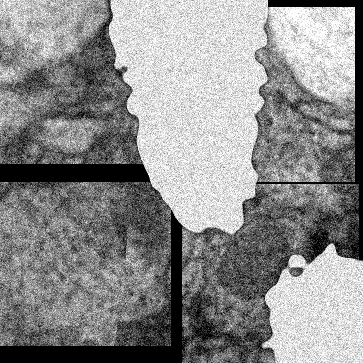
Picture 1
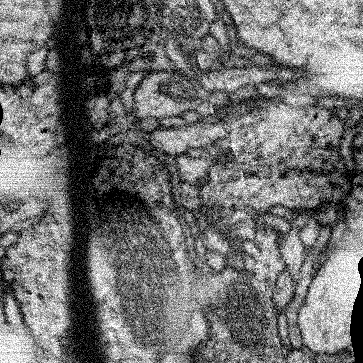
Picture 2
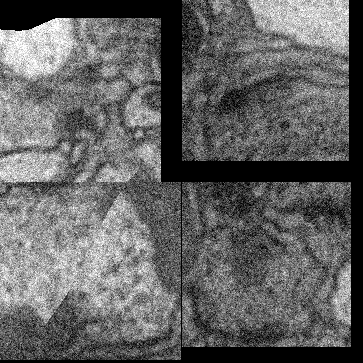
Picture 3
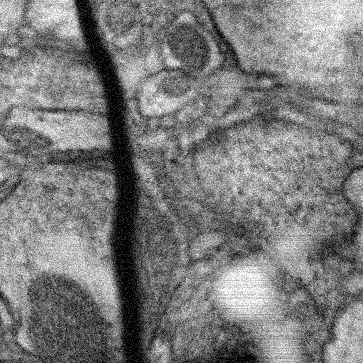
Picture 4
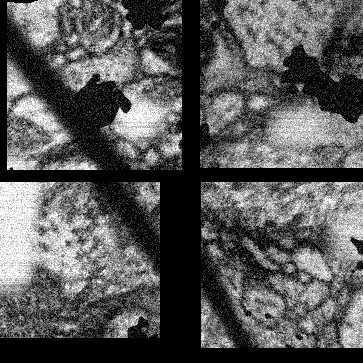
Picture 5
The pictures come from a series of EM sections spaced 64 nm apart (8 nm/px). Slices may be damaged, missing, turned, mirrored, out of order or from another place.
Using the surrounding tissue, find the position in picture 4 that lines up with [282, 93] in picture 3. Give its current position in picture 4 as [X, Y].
[258, 135]

